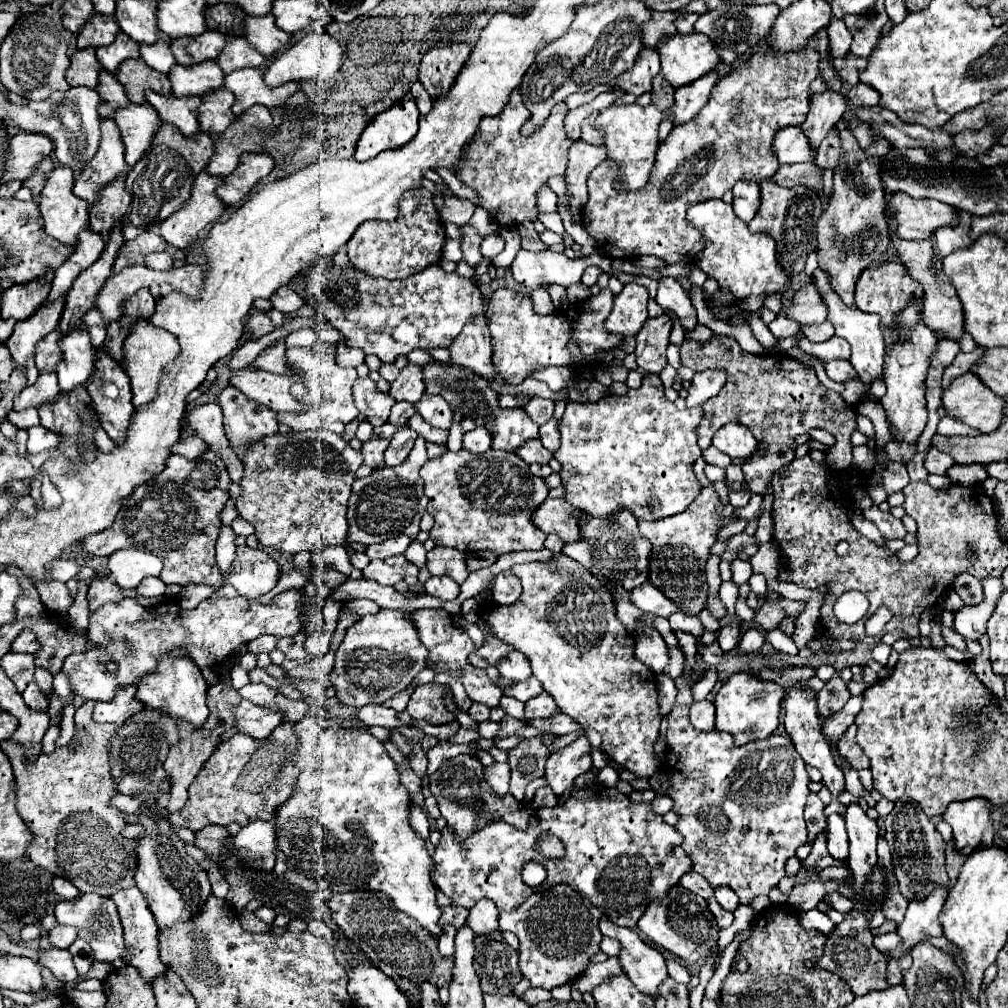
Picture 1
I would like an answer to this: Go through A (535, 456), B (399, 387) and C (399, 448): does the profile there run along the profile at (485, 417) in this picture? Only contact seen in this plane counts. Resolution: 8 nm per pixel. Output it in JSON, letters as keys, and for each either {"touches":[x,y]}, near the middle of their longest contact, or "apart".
{"A":{"touches":[525,442]},"B":{"touches":[424,380]},"C":"apart"}

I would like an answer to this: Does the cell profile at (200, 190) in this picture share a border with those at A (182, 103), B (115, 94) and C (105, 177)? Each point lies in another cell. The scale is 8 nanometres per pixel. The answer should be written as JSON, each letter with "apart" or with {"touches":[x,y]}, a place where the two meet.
{"A":"apart","B":"apart","C":"apart"}

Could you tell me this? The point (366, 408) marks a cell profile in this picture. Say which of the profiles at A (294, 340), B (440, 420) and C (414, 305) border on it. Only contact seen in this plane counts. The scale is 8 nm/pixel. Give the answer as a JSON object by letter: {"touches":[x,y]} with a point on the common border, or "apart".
{"A":"apart","B":"apart","C":"apart"}

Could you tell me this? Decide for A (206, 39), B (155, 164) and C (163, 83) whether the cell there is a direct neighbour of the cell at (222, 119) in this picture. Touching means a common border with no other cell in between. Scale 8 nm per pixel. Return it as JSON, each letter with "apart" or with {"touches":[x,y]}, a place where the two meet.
{"A":"apart","B":{"touches":[205,132]},"C":"apart"}

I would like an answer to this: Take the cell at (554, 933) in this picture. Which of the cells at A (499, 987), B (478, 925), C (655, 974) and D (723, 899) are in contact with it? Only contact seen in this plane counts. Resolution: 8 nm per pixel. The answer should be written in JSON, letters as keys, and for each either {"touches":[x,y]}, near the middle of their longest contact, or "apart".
{"A":{"touches":[518,965]},"B":{"touches":[497,920]},"C":{"touches":[598,926]},"D":"apart"}

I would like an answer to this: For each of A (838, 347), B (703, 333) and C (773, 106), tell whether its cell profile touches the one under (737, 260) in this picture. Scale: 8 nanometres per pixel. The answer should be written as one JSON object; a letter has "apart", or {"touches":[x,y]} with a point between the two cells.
{"A":"apart","B":"apart","C":{"touches":[696,228]}}

